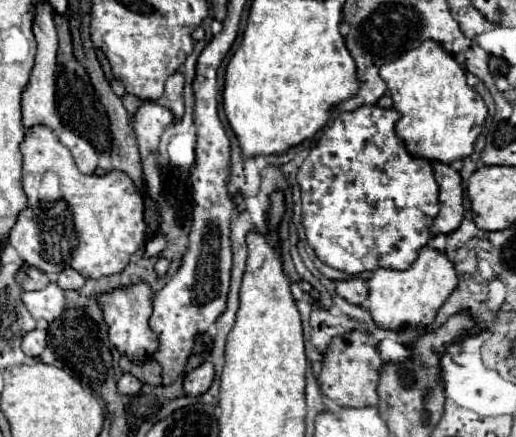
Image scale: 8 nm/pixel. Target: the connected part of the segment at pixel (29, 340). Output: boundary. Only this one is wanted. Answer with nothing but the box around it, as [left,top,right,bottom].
[22,330,46,356]

